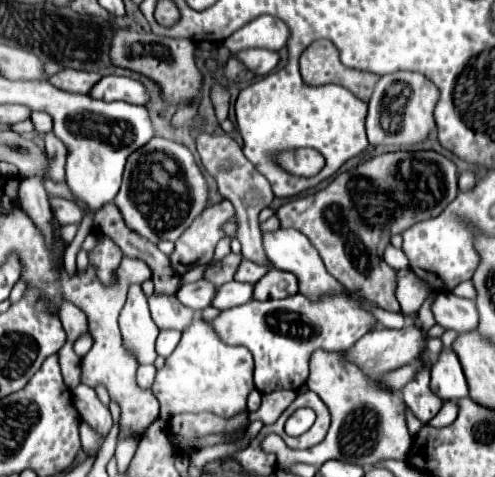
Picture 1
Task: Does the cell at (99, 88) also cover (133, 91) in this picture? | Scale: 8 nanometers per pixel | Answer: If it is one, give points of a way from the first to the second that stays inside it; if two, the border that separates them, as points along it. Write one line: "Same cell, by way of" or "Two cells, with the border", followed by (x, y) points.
Same cell, by way of (114, 80)

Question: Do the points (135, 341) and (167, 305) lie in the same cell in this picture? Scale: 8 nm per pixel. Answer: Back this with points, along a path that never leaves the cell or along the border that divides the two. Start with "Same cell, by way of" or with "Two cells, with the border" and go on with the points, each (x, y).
Two cells, with the border (148, 298), (148, 305), (151, 313), (151, 318), (153, 319), (153, 322), (155, 322), (157, 328), (159, 328), (160, 331)

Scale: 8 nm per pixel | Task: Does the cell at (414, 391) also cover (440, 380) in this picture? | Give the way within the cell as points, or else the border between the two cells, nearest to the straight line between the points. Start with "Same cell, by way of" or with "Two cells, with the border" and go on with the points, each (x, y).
Two cells, with the border (429, 364), (431, 390), (433, 391), (433, 394), (436, 394), (442, 401), (444, 401)

